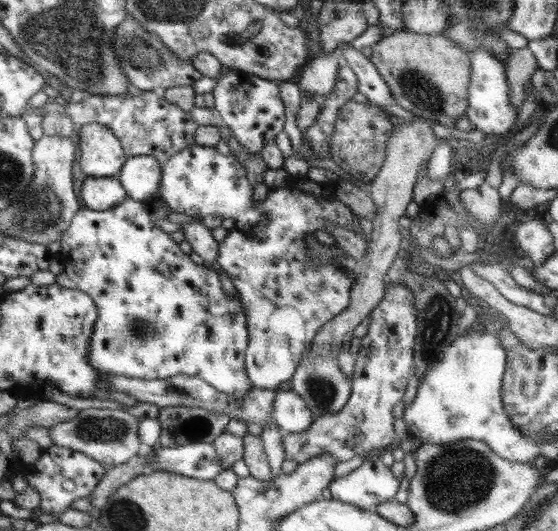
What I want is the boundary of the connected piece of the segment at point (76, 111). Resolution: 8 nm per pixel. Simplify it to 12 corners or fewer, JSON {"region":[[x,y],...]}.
{"region":[[160,90],[47,102],[63,113],[110,127],[127,158],[161,165],[194,143],[196,122]]}

